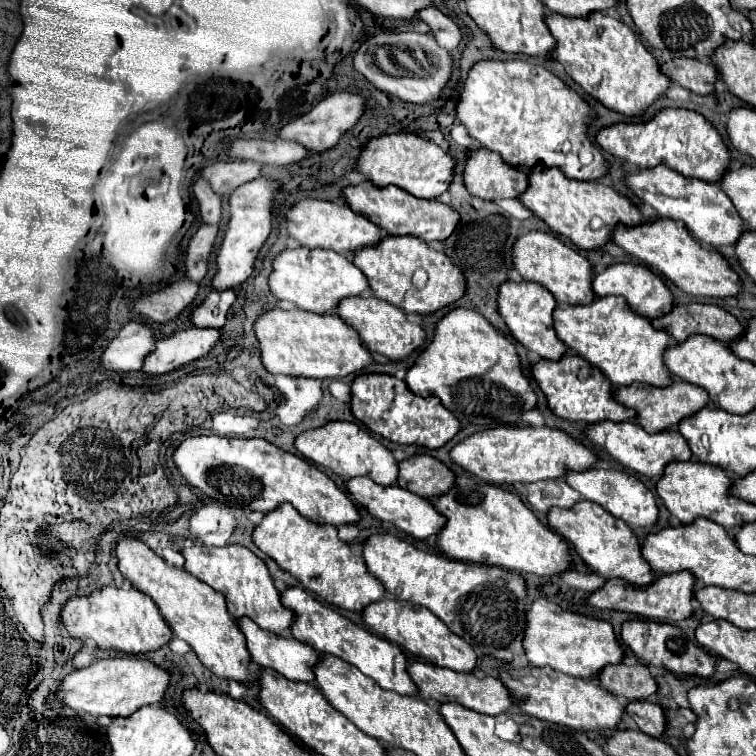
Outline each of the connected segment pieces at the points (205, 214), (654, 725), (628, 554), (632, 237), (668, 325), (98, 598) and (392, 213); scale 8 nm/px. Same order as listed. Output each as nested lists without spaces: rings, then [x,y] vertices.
[[[199,177],[195,181],[193,193],[195,193],[197,201],[199,201],[199,209],[201,209],[203,221],[217,225],[221,221],[221,217],[223,217],[223,207],[221,207],[223,205],[223,199],[221,199],[221,195],[215,193],[211,189],[211,185],[203,177]]]
[[[633,701],[627,705],[627,715],[631,715],[637,727],[651,737],[661,737],[665,731],[665,725],[667,725],[665,709],[657,703]]]
[[[579,501],[571,509],[551,509],[547,517],[549,517],[549,525],[565,541],[569,541],[575,547],[575,551],[581,555],[581,559],[601,577],[605,579],[619,577],[635,585],[655,583],[657,575],[653,573],[649,563],[643,561],[641,541],[637,539],[637,535],[631,531],[631,527],[625,521],[613,517],[601,505],[591,501]]]
[[[657,219],[647,221],[639,227],[615,227],[613,243],[641,259],[643,263],[651,265],[655,271],[665,275],[673,281],[681,291],[689,295],[703,295],[703,297],[737,297],[743,291],[739,275],[731,269],[729,261],[713,247],[705,247],[693,235],[689,235],[687,227],[681,221],[671,219]]]
[[[675,305],[663,319],[655,319],[657,329],[665,329],[675,341],[683,343],[691,335],[707,335],[731,343],[745,333],[745,327],[725,309],[715,305]]]
[[[103,587],[89,597],[73,597],[65,603],[61,621],[71,637],[89,637],[97,643],[97,647],[105,651],[123,651],[131,655],[157,651],[173,637],[173,631],[159,613],[155,601],[135,587],[129,591],[123,591],[119,587]]]
[[[361,183],[355,187],[345,189],[345,199],[351,205],[353,211],[365,215],[371,219],[375,225],[379,225],[387,235],[415,235],[423,241],[445,241],[453,235],[455,227],[461,221],[459,211],[453,207],[439,203],[439,201],[427,201],[427,199],[417,199],[407,191],[401,191],[399,187],[377,187],[373,183]]]

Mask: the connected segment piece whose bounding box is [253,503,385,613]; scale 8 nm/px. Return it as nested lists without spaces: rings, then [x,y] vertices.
[[[283,503],[265,515],[253,533],[253,541],[263,553],[275,559],[281,569],[291,573],[307,591],[315,593],[329,605],[361,613],[363,607],[379,601],[385,595],[383,583],[371,577],[365,559],[353,555],[349,545],[337,537],[337,527],[307,521],[289,503]]]

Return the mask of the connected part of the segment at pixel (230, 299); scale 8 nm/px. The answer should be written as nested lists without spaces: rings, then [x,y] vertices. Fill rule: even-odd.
[[[225,289],[225,291],[213,291],[191,315],[193,325],[197,327],[223,327],[227,313],[231,305],[237,299],[235,289]]]

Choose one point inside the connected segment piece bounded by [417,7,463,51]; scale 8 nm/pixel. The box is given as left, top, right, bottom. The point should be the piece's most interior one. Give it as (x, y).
(446, 32)

